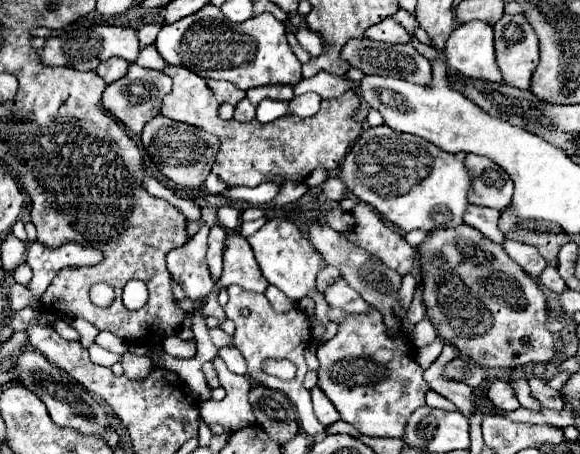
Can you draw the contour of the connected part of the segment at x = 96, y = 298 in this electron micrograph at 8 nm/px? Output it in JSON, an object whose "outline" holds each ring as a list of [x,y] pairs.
{"outline":[[[99,282],[90,289],[90,299],[96,306],[108,307],[115,299],[115,292],[113,292],[113,288],[109,284]]]}

